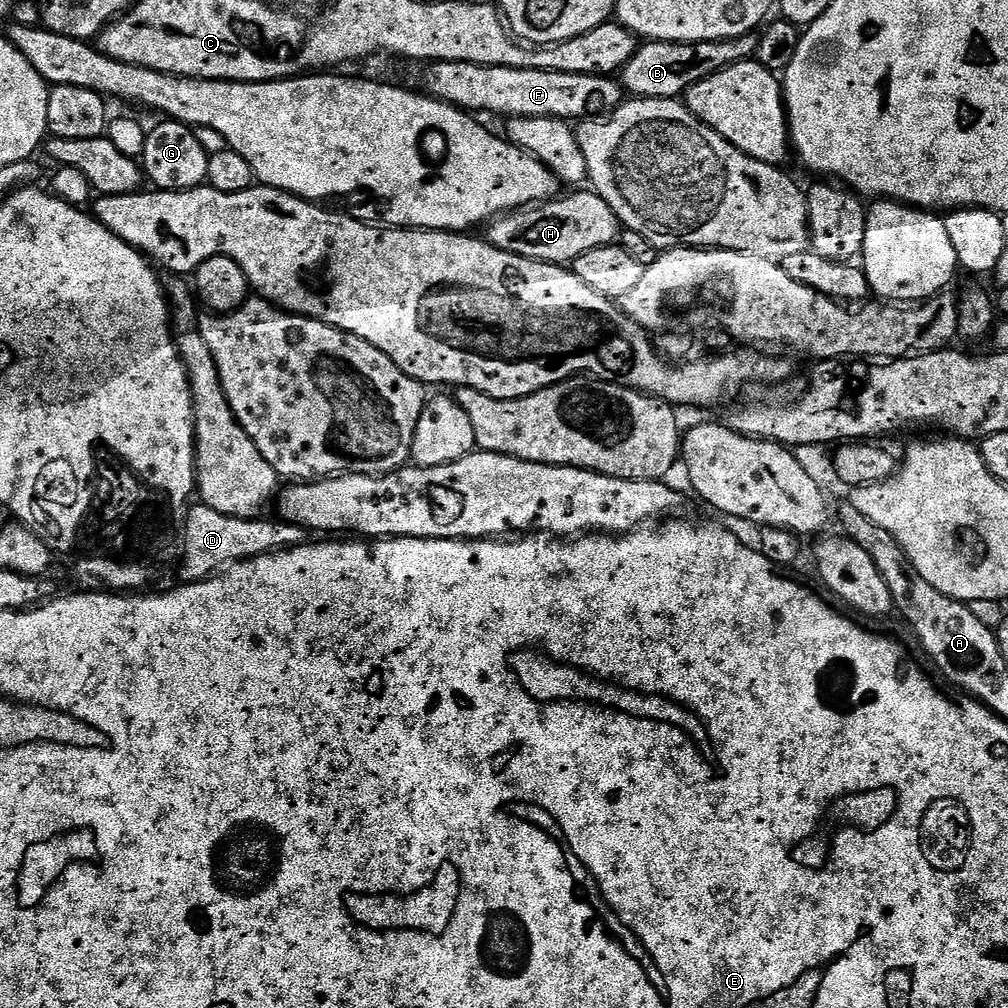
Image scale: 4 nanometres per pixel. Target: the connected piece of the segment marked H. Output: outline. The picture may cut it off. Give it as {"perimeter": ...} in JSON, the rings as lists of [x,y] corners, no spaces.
{"perimeter":[[[584,190],[573,191],[576,192],[573,196],[564,194],[559,198],[545,200],[543,204],[517,208],[515,212],[509,212],[491,221],[487,225],[488,243],[510,254],[561,266],[571,265],[572,261],[578,258],[578,254],[586,254],[586,250],[613,243],[617,239],[616,215],[595,191],[580,191]]]}

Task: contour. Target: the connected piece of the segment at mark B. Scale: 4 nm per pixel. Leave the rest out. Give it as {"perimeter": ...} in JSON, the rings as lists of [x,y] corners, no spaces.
{"perimeter":[[[749,34],[733,40],[715,40],[697,44],[675,44],[665,40],[644,42],[637,47],[634,58],[622,70],[622,87],[629,97],[641,100],[675,100],[683,97],[690,86],[718,74],[722,69],[756,55],[757,37]]]}

